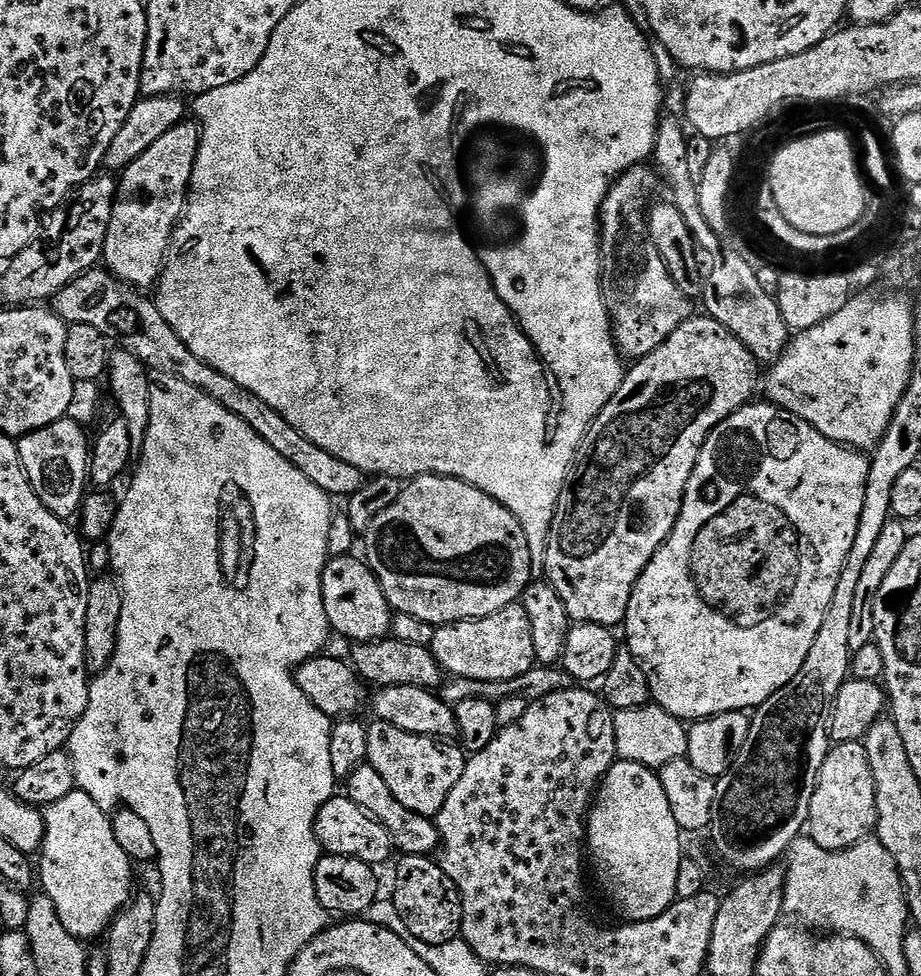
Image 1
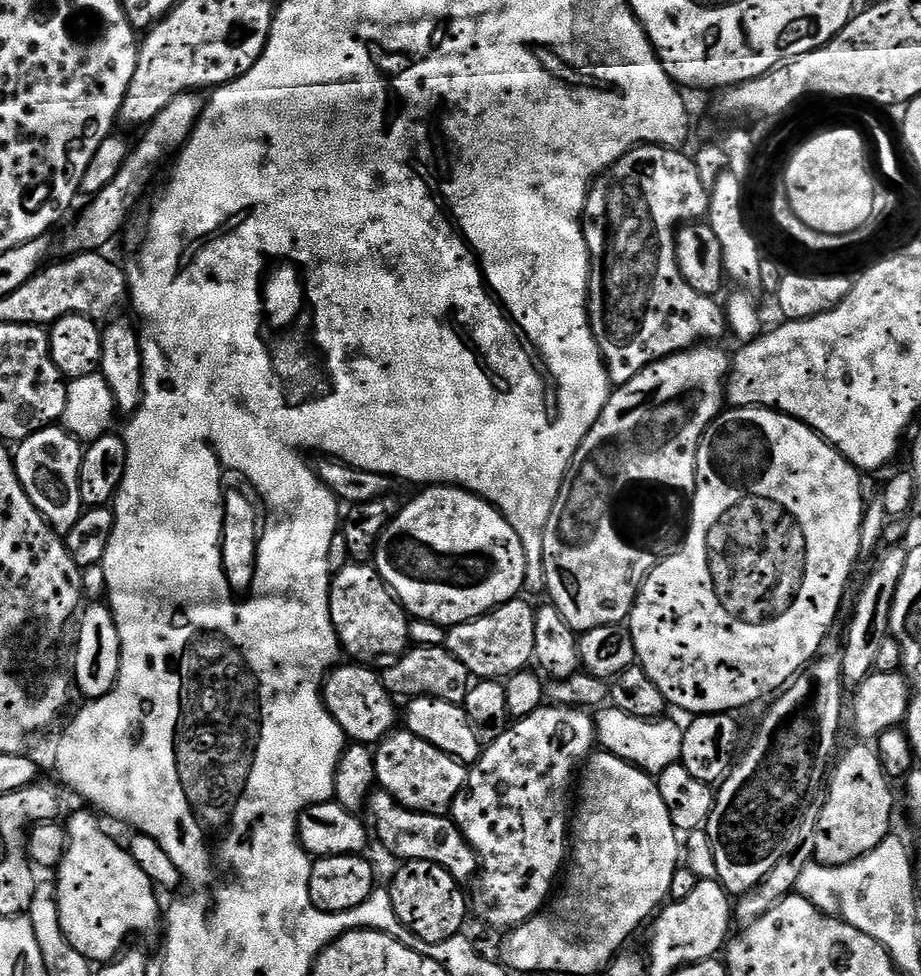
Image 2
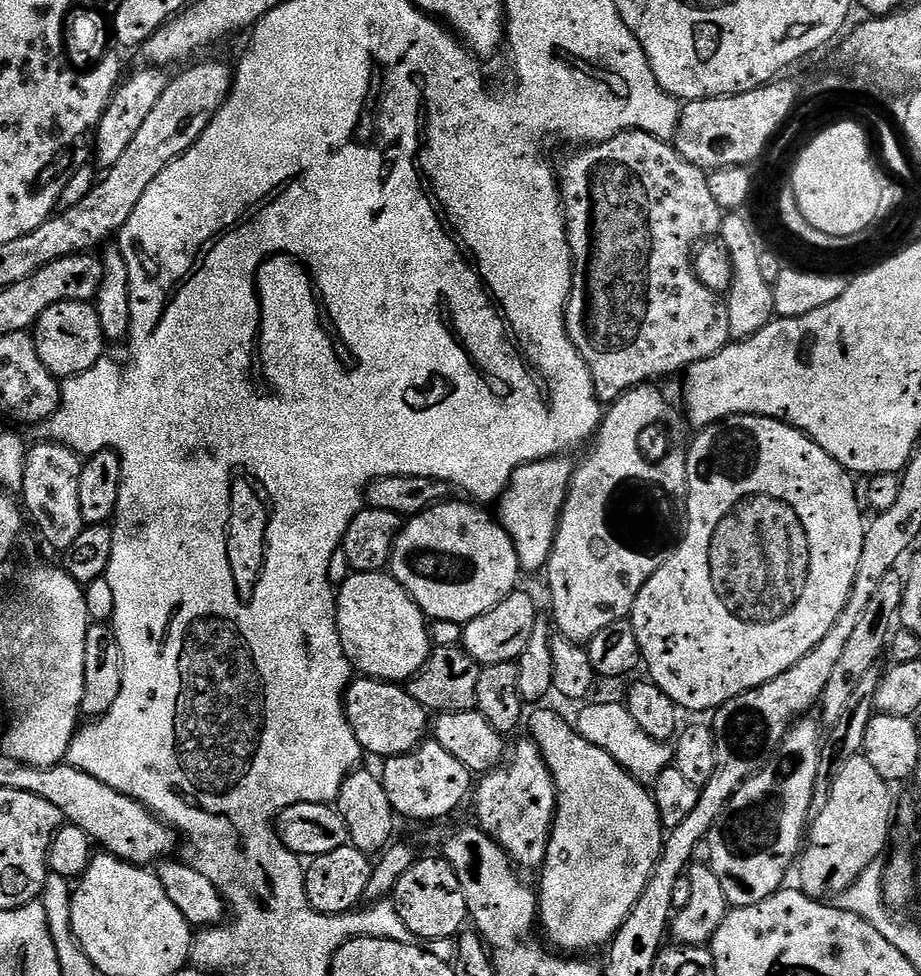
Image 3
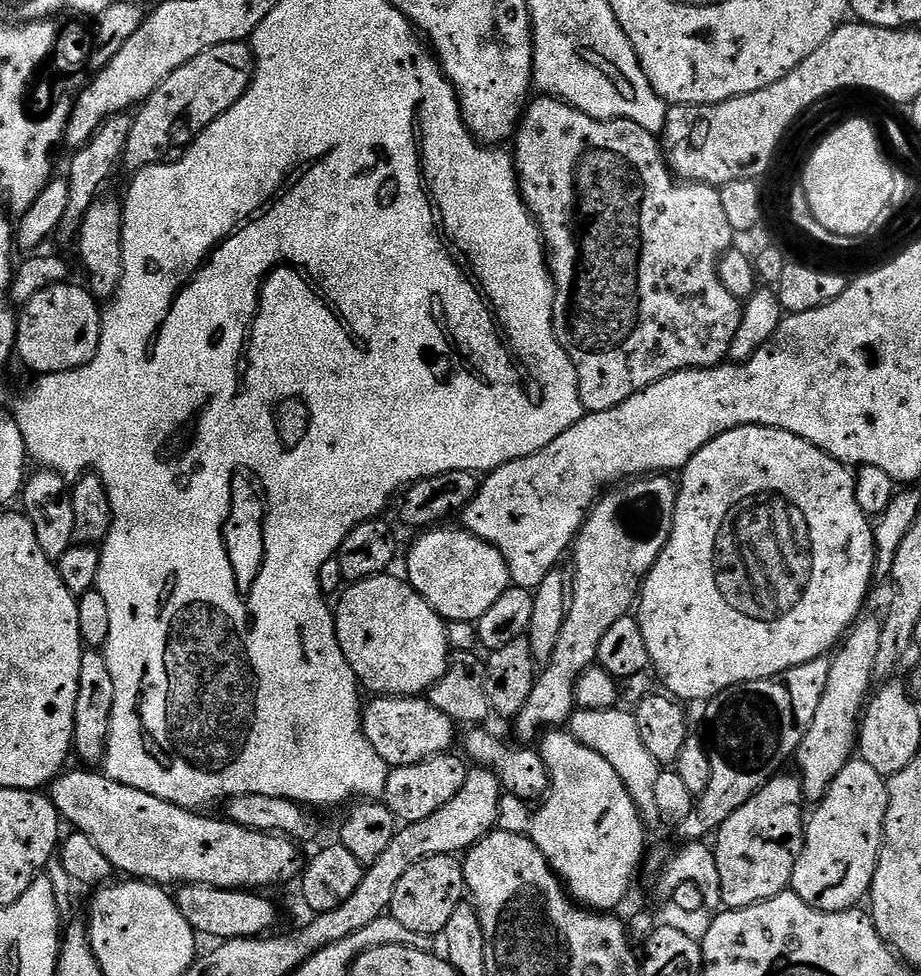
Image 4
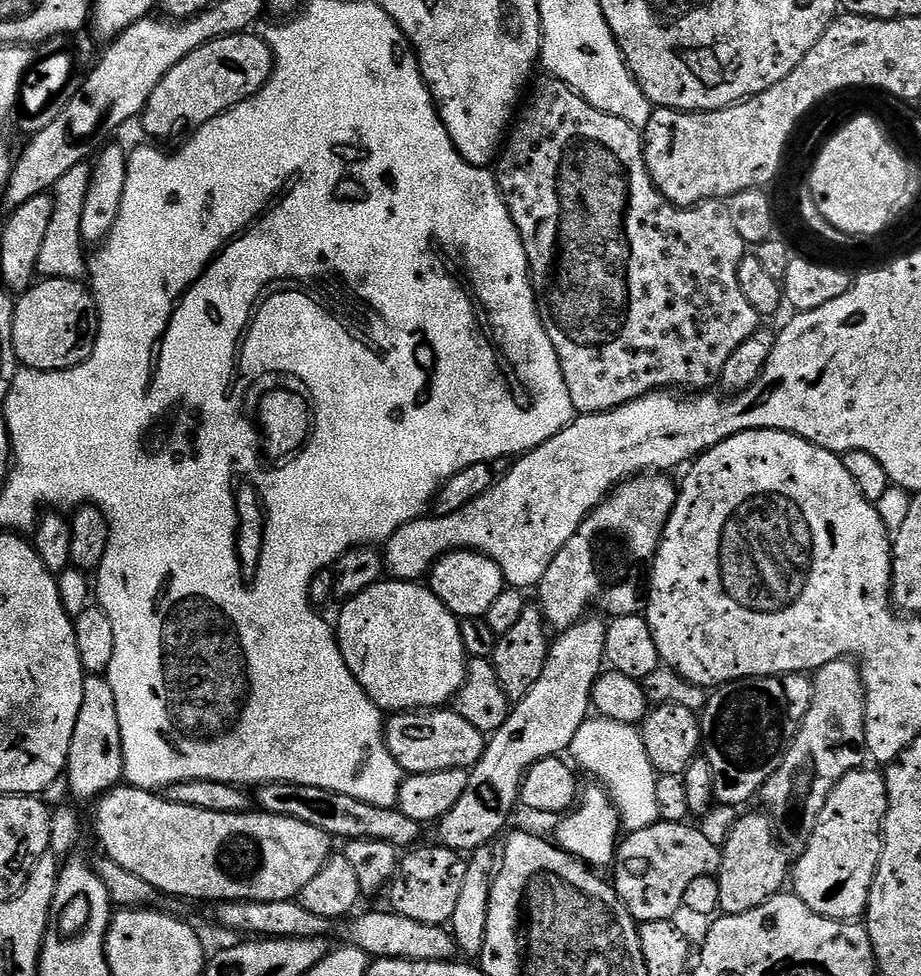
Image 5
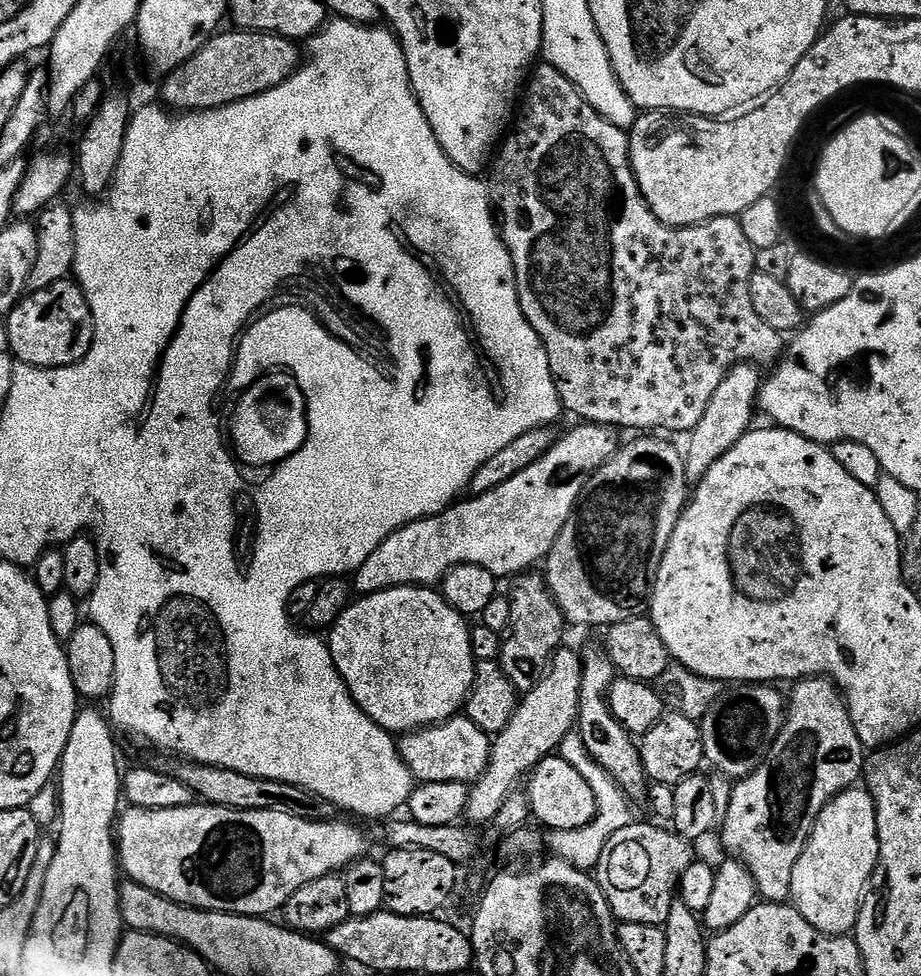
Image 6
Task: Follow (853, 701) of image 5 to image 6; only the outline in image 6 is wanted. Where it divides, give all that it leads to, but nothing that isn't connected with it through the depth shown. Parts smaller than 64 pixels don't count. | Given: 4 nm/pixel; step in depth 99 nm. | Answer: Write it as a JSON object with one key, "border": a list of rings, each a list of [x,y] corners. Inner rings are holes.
{"border":[[[805,678],[793,688],[796,689],[792,696],[790,692],[790,707],[782,734],[778,734],[764,764],[744,780],[735,781],[736,789],[729,800],[727,797],[726,811],[722,816],[725,846],[735,859],[746,862],[752,869],[756,891],[768,902],[784,902],[791,897],[794,866],[798,866],[798,858],[802,858],[802,850],[812,837],[818,814],[822,814],[824,807],[839,792],[853,787],[859,781],[856,779],[859,776],[861,779],[866,772],[866,749],[848,712],[844,693],[827,678]]]}

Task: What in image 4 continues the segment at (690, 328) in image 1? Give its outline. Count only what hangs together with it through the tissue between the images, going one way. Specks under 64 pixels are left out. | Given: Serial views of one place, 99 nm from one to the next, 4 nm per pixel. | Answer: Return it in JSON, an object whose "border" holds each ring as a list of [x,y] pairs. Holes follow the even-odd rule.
{"border":[[[645,474],[639,478],[632,478],[609,487],[592,505],[592,511],[588,513],[588,519],[584,521],[570,549],[572,568],[576,573],[570,576],[570,599],[560,633],[556,635],[554,654],[551,661],[543,665],[542,671],[537,675],[534,690],[530,690],[526,706],[522,706],[520,715],[514,721],[516,736],[520,739],[517,741],[535,741],[549,726],[564,726],[572,719],[576,708],[574,690],[578,678],[586,669],[596,664],[602,634],[606,634],[606,630],[610,630],[610,626],[614,626],[618,618],[627,616],[633,611],[642,587],[642,578],[648,575],[654,562],[658,562],[670,538],[674,526],[678,488],[673,481],[671,484],[668,480],[671,479],[664,474]]]}

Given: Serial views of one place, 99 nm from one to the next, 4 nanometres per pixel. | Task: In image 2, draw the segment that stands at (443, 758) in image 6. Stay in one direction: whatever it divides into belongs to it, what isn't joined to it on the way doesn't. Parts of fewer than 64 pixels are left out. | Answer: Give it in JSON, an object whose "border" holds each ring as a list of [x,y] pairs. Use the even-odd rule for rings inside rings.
{"border":[[[360,662],[347,663],[341,663],[328,673],[322,689],[324,705],[334,722],[342,726],[349,741],[375,746],[397,727],[397,701],[384,689],[384,681],[379,671],[375,672],[372,666],[365,666]]]}

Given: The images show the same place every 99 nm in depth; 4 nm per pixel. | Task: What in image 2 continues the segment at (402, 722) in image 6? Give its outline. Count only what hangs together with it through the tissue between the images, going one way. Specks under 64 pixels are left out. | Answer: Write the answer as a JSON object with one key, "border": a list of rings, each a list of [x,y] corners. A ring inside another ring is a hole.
{"border":[[[350,562],[332,576],[330,618],[341,649],[353,661],[372,662],[375,656],[396,658],[409,647],[410,617],[404,605],[392,595],[380,573],[368,562]]]}

